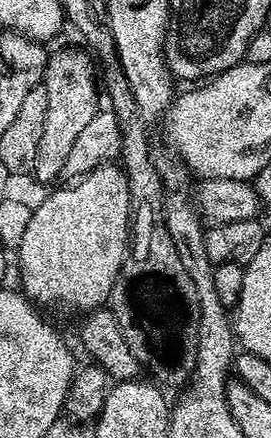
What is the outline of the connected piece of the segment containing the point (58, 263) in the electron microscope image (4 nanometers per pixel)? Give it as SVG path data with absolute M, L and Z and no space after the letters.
M103 165L81 176L71 187L54 191L30 212L28 229L16 249L22 266L22 287L27 299L35 304L55 303L81 313L93 313L109 300L116 277L126 259L130 241L130 198L126 173L118 165Z

